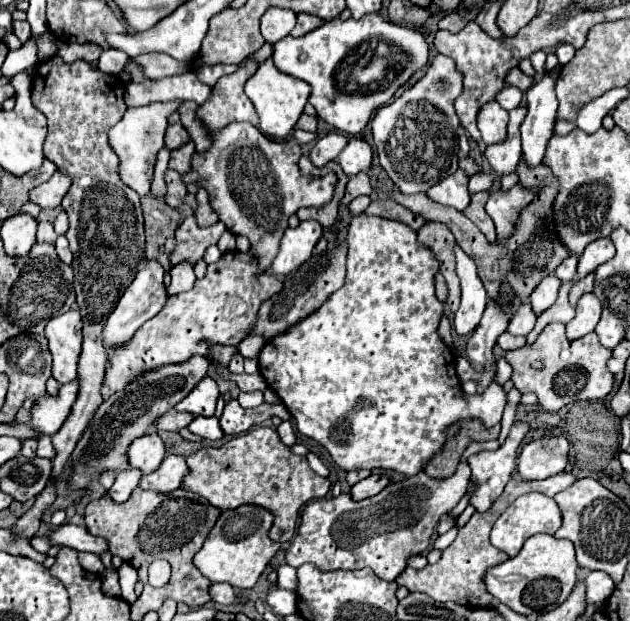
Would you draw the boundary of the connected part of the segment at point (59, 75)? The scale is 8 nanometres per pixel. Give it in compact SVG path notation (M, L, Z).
M57 55L39 63L33 77L33 105L45 113L49 127L43 153L61 173L73 179L61 207L69 217L69 231L65 237L69 239L69 247L73 251L71 267L75 271L75 295L83 317L83 351L77 373L79 391L67 421L55 435L51 435L57 449L57 457L53 459L53 475L63 471L63 465L67 465L93 413L103 403L99 389L103 383L107 353L101 331L135 273L147 263L139 195L121 183L117 175L119 159L107 143L109 129L121 121L127 109L123 95L125 85L119 77L101 73L85 61L67 65Z

